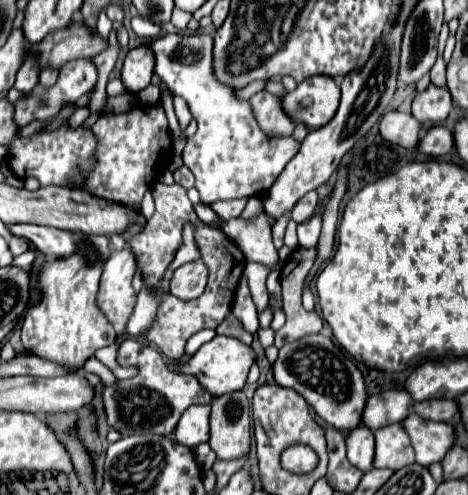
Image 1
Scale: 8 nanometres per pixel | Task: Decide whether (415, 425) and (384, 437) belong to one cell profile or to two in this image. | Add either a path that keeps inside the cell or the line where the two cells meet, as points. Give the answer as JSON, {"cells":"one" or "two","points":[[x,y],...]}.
{"cells":"two","points":[[403,423],[403,426],[407,431],[408,437],[411,439],[411,444],[415,451],[416,463]]}

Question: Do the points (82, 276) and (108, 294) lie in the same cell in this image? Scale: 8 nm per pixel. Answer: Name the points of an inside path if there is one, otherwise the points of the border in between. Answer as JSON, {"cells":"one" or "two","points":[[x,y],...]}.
{"cells":"two","points":[[103,263],[103,271],[96,295],[96,305],[106,316],[108,323],[111,323],[111,326],[117,331],[118,335]]}

